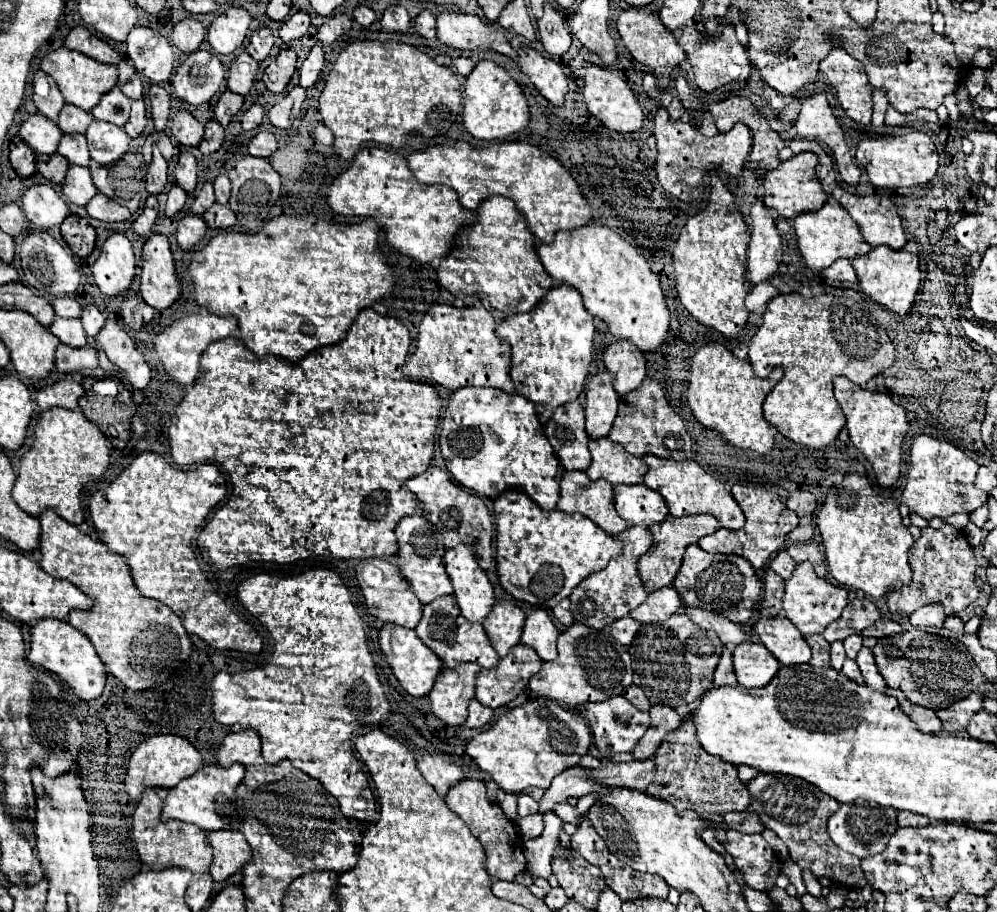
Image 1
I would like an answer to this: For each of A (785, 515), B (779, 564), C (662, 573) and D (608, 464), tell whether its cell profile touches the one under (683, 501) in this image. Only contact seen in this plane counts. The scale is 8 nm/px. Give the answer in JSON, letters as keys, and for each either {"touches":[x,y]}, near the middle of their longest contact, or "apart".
{"A":{"touches":[741,511]},"B":"apart","C":{"touches":[698,513]},"D":{"touches":[646,468]}}

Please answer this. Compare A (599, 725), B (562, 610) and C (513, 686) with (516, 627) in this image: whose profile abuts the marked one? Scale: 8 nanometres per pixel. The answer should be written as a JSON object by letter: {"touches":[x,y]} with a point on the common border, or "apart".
{"A":"apart","B":"apart","C":{"touches":[510,649]}}

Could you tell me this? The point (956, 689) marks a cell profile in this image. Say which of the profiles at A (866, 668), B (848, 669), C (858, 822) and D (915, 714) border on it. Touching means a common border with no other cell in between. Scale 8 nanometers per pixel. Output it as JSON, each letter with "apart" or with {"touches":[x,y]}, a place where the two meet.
{"A":{"touches":[878,669]},"B":"apart","C":"apart","D":{"touches":[909,699]}}

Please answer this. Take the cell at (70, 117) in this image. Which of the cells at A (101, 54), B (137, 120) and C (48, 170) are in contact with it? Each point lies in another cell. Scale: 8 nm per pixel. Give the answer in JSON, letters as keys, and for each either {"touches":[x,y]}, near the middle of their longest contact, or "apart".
{"A":"apart","B":"apart","C":"apart"}

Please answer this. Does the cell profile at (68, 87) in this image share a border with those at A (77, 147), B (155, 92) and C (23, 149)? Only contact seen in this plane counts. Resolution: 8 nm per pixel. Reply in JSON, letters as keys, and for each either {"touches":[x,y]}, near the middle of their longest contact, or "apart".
{"A":"apart","B":"apart","C":"apart"}

